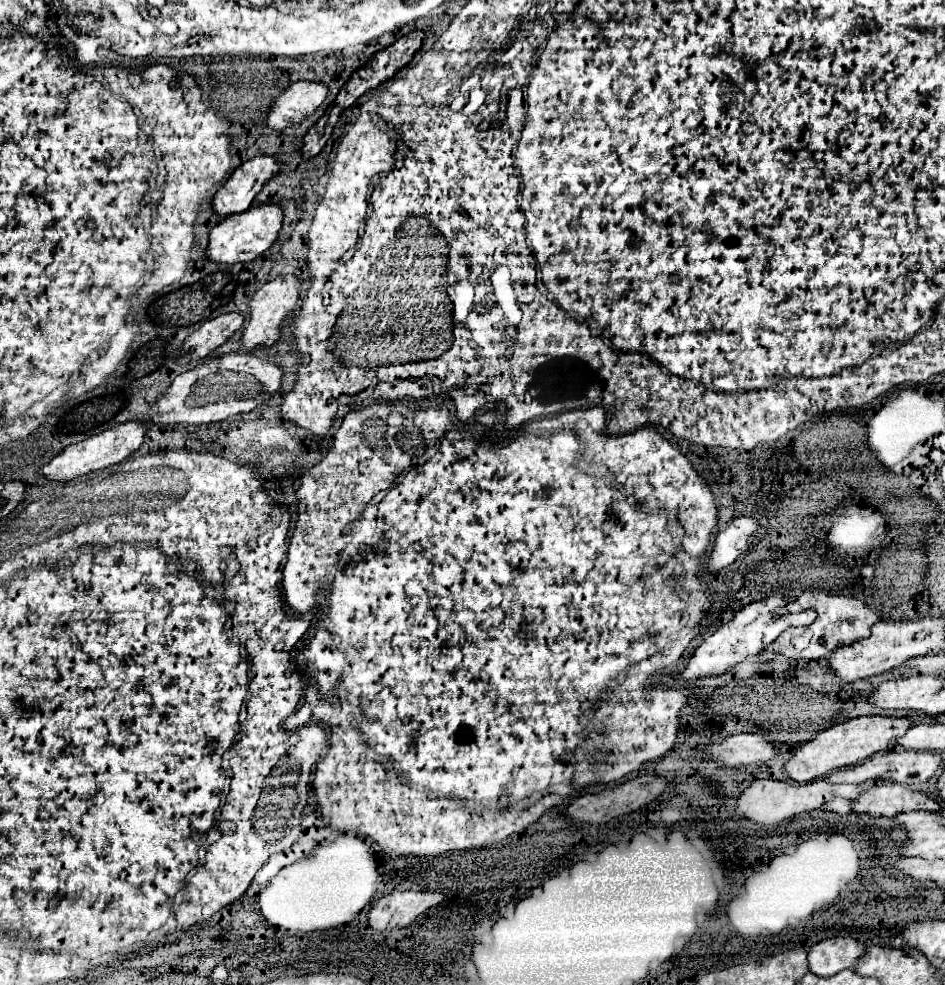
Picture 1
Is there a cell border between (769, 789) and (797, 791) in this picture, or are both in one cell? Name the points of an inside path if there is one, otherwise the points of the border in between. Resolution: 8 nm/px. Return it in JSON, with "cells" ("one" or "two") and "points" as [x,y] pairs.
{"cells":"one","points":[[783,798]]}

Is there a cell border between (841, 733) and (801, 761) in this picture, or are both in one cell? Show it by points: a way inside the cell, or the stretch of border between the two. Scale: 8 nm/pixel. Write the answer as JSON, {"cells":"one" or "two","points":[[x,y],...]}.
{"cells":"one","points":[[821,747]]}

